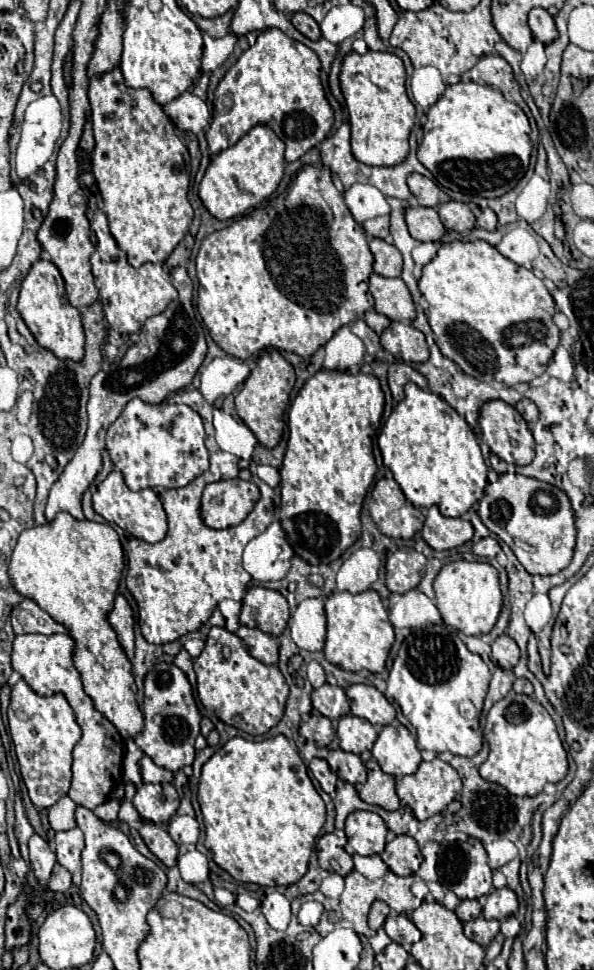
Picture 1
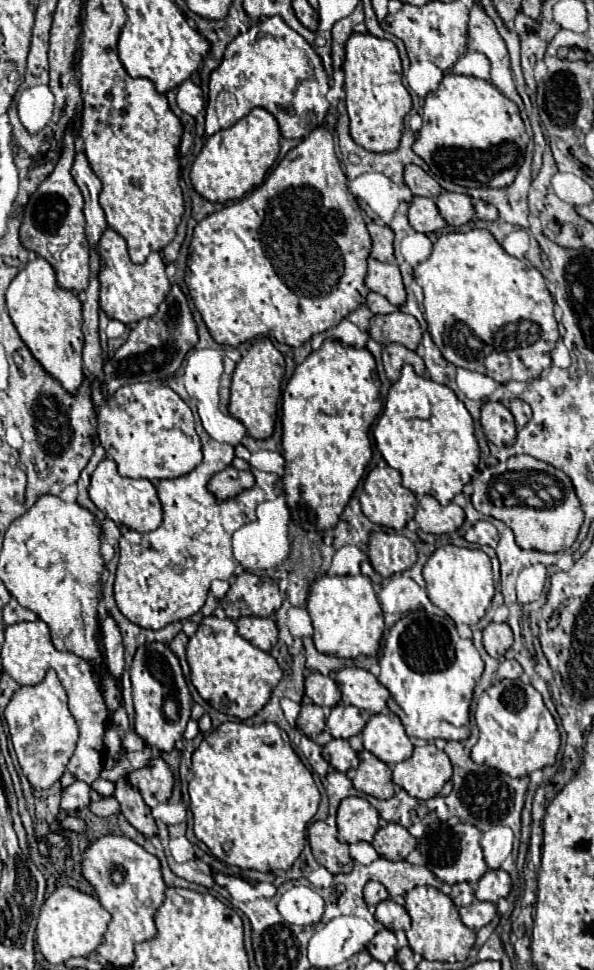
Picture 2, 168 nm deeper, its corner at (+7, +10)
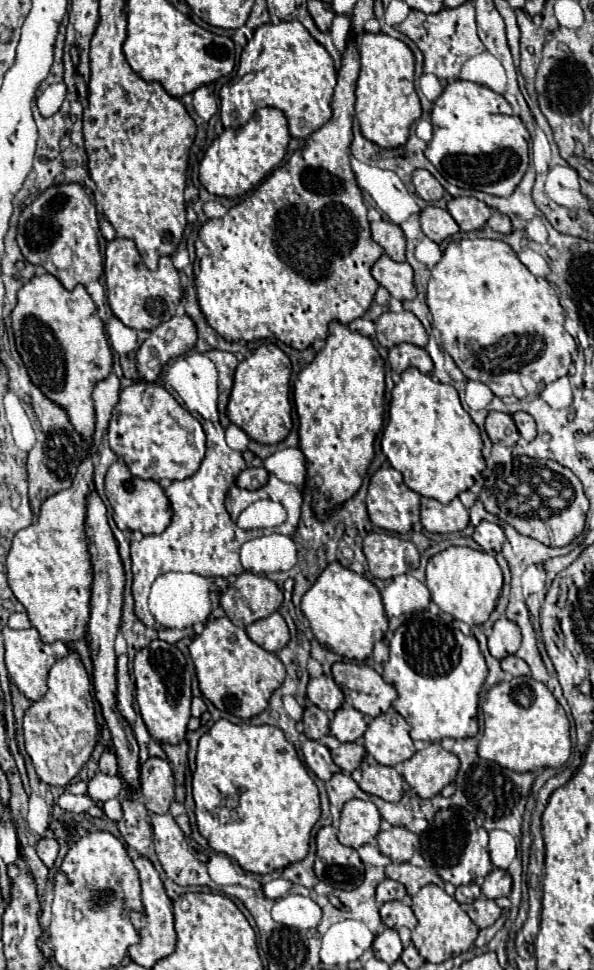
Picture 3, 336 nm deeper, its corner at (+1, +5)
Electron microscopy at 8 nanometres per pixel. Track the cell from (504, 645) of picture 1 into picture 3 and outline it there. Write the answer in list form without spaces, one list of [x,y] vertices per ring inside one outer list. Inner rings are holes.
[[[498,619],[488,637],[490,655],[496,659],[504,659],[514,655],[520,647],[520,629],[510,619]]]

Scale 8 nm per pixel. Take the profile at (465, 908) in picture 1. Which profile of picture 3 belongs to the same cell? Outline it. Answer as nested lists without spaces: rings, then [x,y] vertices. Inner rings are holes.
[[[470,883],[470,885],[460,885],[460,887],[456,887],[456,895],[454,895],[454,899],[458,901],[458,903],[472,903],[474,899],[478,899],[480,897],[480,887],[476,885],[476,883]]]

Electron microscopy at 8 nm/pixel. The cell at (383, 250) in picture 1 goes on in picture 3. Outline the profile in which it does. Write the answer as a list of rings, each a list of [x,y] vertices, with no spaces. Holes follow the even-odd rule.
[[[386,219],[372,223],[372,239],[382,245],[382,249],[394,261],[406,261],[406,239],[400,225],[390,223]]]

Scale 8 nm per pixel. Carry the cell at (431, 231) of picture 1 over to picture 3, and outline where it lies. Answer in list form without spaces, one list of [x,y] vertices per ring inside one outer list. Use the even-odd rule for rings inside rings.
[[[428,205],[426,209],[422,209],[420,223],[422,223],[424,235],[436,243],[440,243],[460,231],[460,227],[452,219],[452,215],[446,209],[440,209],[436,205]]]

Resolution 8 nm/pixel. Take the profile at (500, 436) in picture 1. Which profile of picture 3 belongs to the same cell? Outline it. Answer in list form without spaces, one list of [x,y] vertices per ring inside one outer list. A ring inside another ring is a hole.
[[[498,411],[488,413],[488,417],[486,417],[486,433],[488,433],[492,443],[506,445],[506,447],[516,445],[516,441],[520,439],[520,433],[518,433],[512,417],[506,415],[506,413],[498,413]]]

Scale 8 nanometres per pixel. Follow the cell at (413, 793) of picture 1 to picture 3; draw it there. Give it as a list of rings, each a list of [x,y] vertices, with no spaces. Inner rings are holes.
[[[438,741],[416,751],[404,761],[402,777],[422,799],[430,799],[442,791],[448,783],[456,779],[458,759],[454,753],[446,751]]]

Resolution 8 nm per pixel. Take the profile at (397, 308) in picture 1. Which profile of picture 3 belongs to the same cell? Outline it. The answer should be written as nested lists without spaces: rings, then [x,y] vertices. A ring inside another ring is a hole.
[[[386,253],[374,263],[372,267],[374,279],[384,285],[392,297],[406,301],[416,297],[416,287],[414,287],[414,271],[408,263],[396,263],[392,257]]]

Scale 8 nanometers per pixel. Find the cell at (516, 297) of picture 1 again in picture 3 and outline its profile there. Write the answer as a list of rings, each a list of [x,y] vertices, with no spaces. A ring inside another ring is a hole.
[[[460,239],[460,241],[450,241],[448,243],[448,247],[446,247],[446,251],[444,251],[444,255],[442,255],[442,259],[440,259],[440,263],[432,269],[432,279],[428,281],[428,295],[426,295],[426,303],[428,303],[428,307],[430,307],[430,313],[434,315],[434,327],[440,331],[440,337],[442,337],[442,347],[444,347],[444,351],[456,361],[456,365],[460,367],[460,371],[466,375],[466,379],[470,379],[470,381],[480,381],[480,383],[484,383],[484,385],[488,385],[490,387],[490,391],[496,395],[496,397],[516,397],[516,399],[524,399],[524,397],[536,397],[536,395],[540,395],[540,391],[548,385],[548,383],[552,383],[552,381],[556,381],[556,379],[560,379],[560,377],[564,377],[564,375],[568,375],[568,369],[570,369],[570,365],[572,365],[572,353],[576,351],[576,341],[572,339],[572,335],[564,329],[564,311],[562,311],[562,305],[560,305],[560,301],[558,301],[558,295],[556,295],[556,291],[552,289],[552,285],[546,281],[546,279],[542,279],[542,277],[536,277],[536,275],[532,275],[522,263],[520,263],[520,259],[516,257],[516,253],[512,251],[512,247],[510,245],[506,245],[504,241],[498,241],[498,239]]]

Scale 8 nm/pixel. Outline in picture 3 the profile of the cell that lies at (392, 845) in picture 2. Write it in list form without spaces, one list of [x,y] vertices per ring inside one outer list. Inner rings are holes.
[[[392,827],[388,831],[380,831],[376,841],[378,841],[380,853],[394,863],[410,861],[412,855],[420,849],[418,835],[408,831],[406,827]]]

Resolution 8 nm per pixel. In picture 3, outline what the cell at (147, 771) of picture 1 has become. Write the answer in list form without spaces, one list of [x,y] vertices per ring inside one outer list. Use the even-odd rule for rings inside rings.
[[[96,773],[90,781],[88,781],[88,791],[86,795],[94,801],[94,803],[104,803],[116,795],[110,795],[110,775],[104,773]]]

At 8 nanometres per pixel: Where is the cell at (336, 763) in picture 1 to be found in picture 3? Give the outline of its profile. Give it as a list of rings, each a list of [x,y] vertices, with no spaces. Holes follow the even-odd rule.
[[[342,743],[338,749],[332,751],[332,759],[334,763],[344,771],[344,773],[352,773],[354,769],[360,767],[360,761],[364,759],[366,749],[360,743]]]

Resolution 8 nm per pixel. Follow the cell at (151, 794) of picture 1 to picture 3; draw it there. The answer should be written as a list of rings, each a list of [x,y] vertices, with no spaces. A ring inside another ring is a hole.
[[[152,757],[140,765],[144,805],[152,813],[168,813],[174,799],[174,777],[168,761]]]

